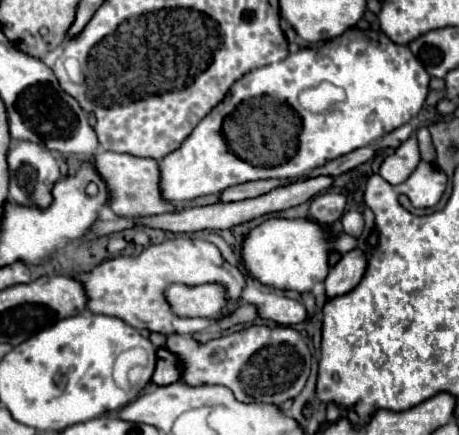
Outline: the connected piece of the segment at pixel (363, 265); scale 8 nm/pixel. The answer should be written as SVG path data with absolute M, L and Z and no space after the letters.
M361 249L345 253L335 267L331 267L325 279L325 291L329 297L345 295L359 285L367 269L367 255Z

